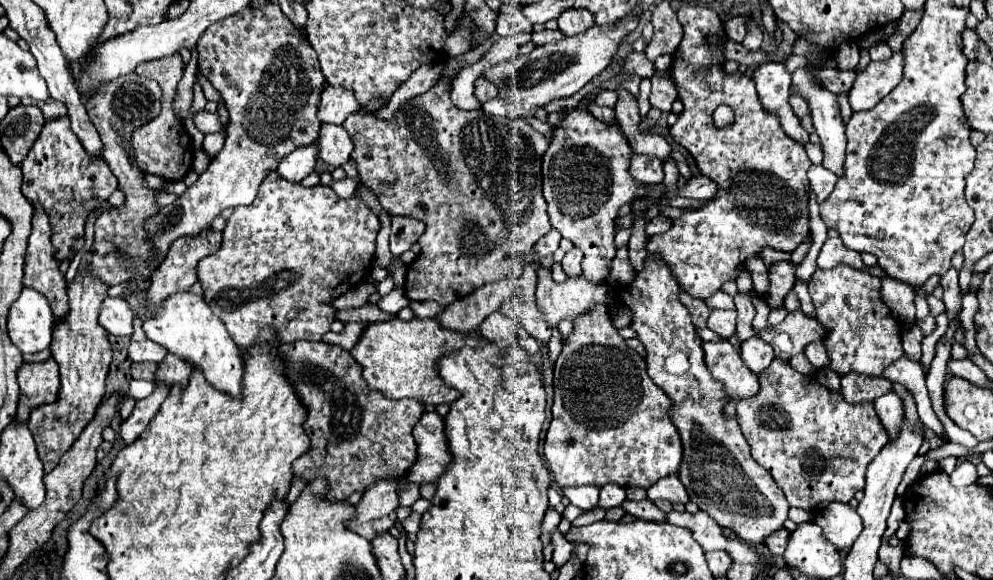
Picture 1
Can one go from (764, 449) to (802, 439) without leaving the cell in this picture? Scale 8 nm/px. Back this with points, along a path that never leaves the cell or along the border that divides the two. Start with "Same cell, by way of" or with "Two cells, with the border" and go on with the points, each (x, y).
Same cell, by way of (771, 439)

